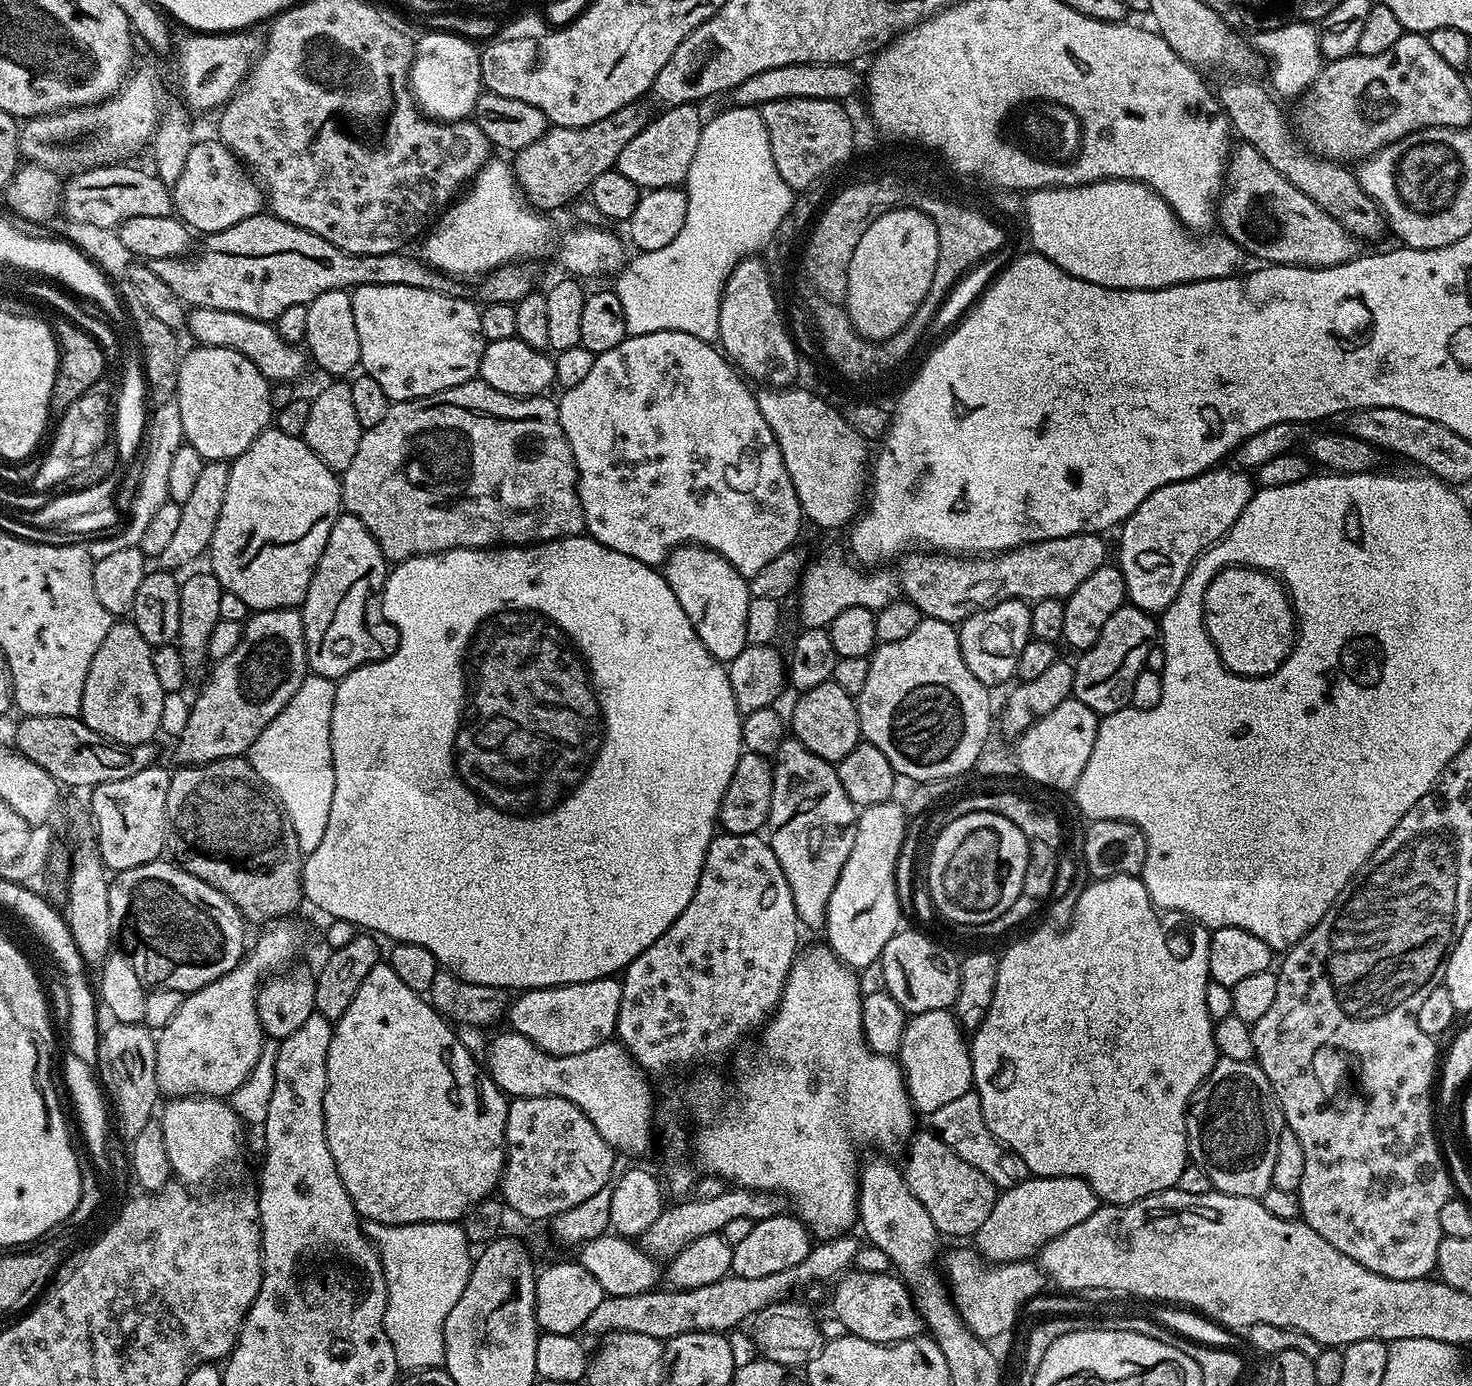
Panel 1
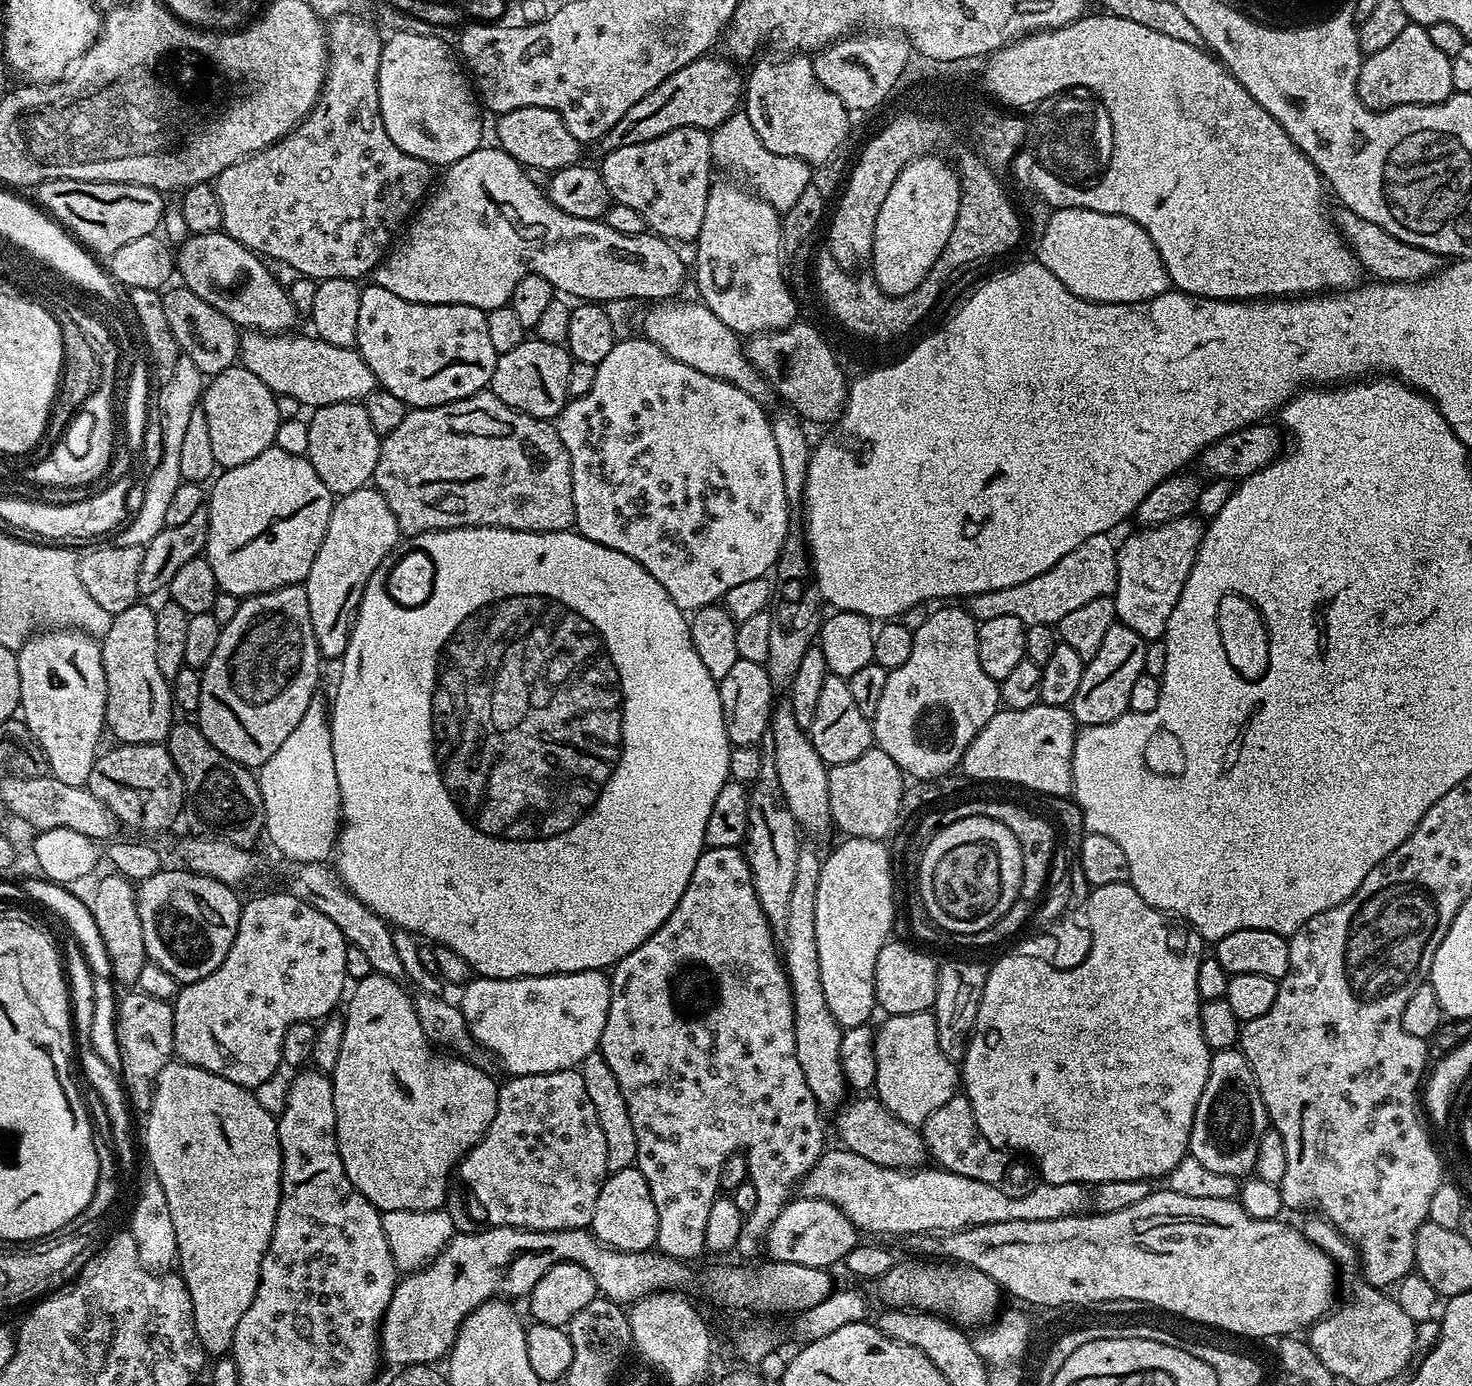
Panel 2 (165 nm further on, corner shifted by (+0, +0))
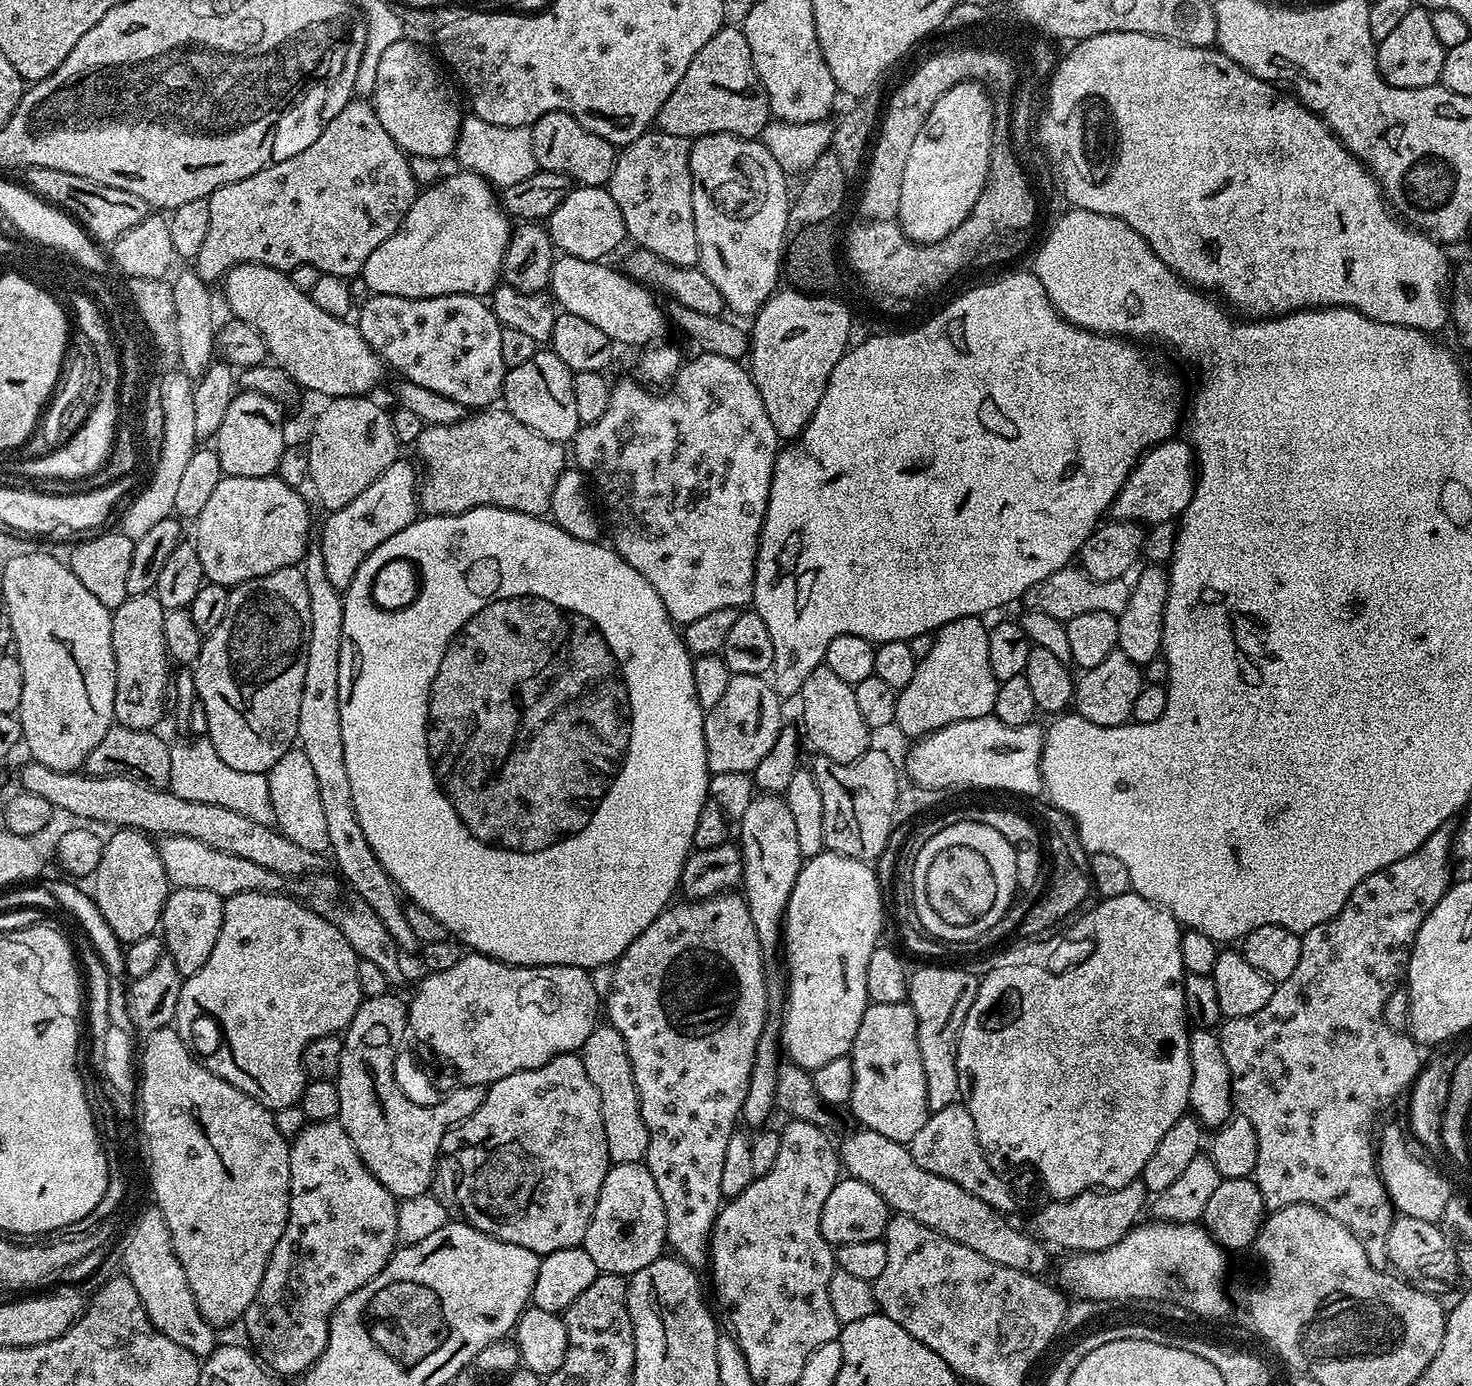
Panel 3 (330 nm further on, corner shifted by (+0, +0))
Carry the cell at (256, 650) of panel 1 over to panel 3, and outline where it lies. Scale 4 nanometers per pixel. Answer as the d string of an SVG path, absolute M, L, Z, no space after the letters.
M299 567L283 568L274 570L262 578L247 580L235 585L228 593L228 605L226 606L226 618L222 618L222 623L218 630L207 633L204 638L204 645L198 654L194 665L194 675L196 679L196 694L206 706L206 722L208 723L208 735L206 739L213 744L218 757L231 769L242 770L251 774L268 773L270 769L297 743L296 731L298 730L298 709L302 706L302 681L306 679L306 654L308 653L308 643L310 642L310 590L304 577L303 571Z

